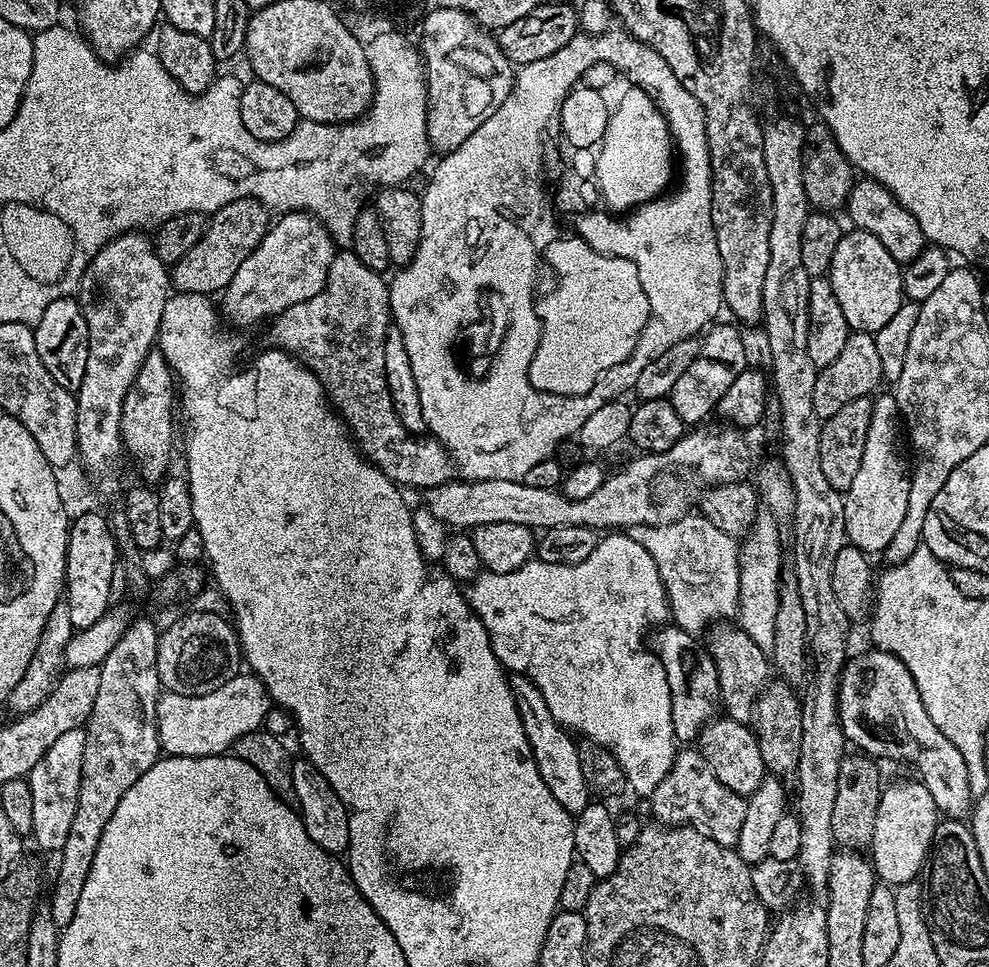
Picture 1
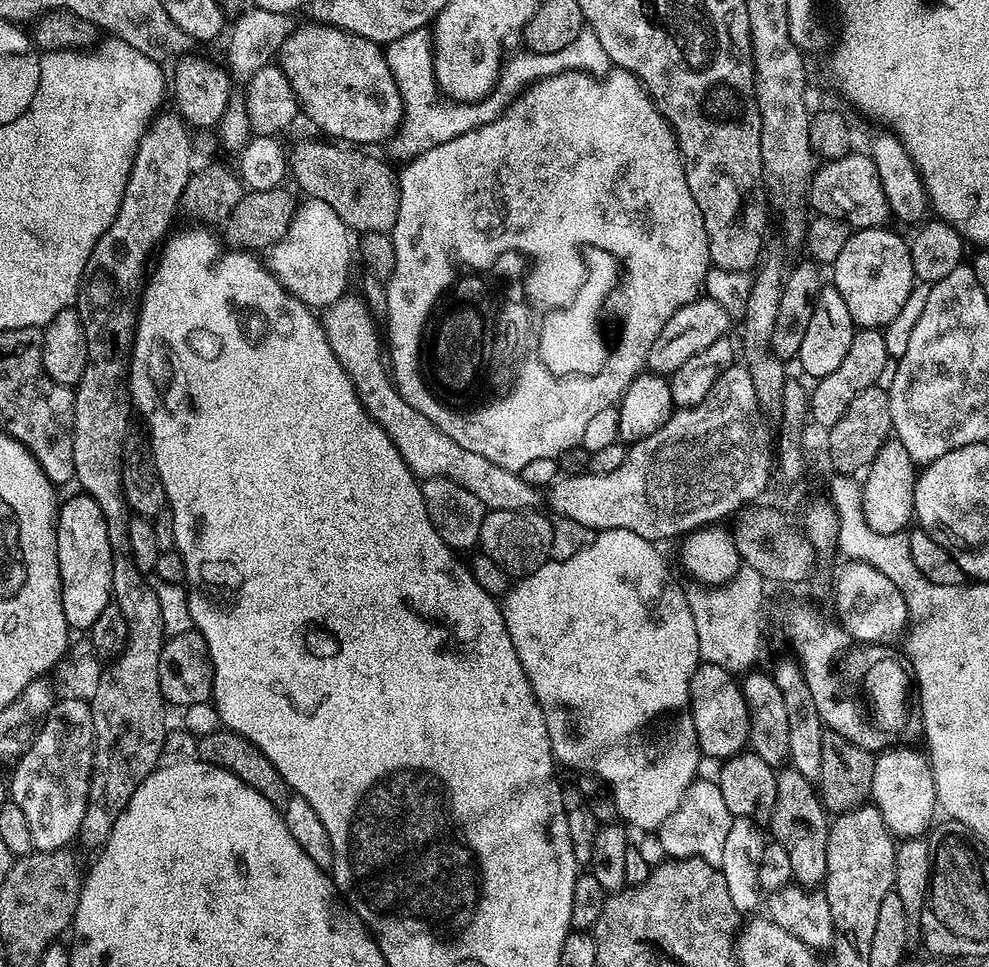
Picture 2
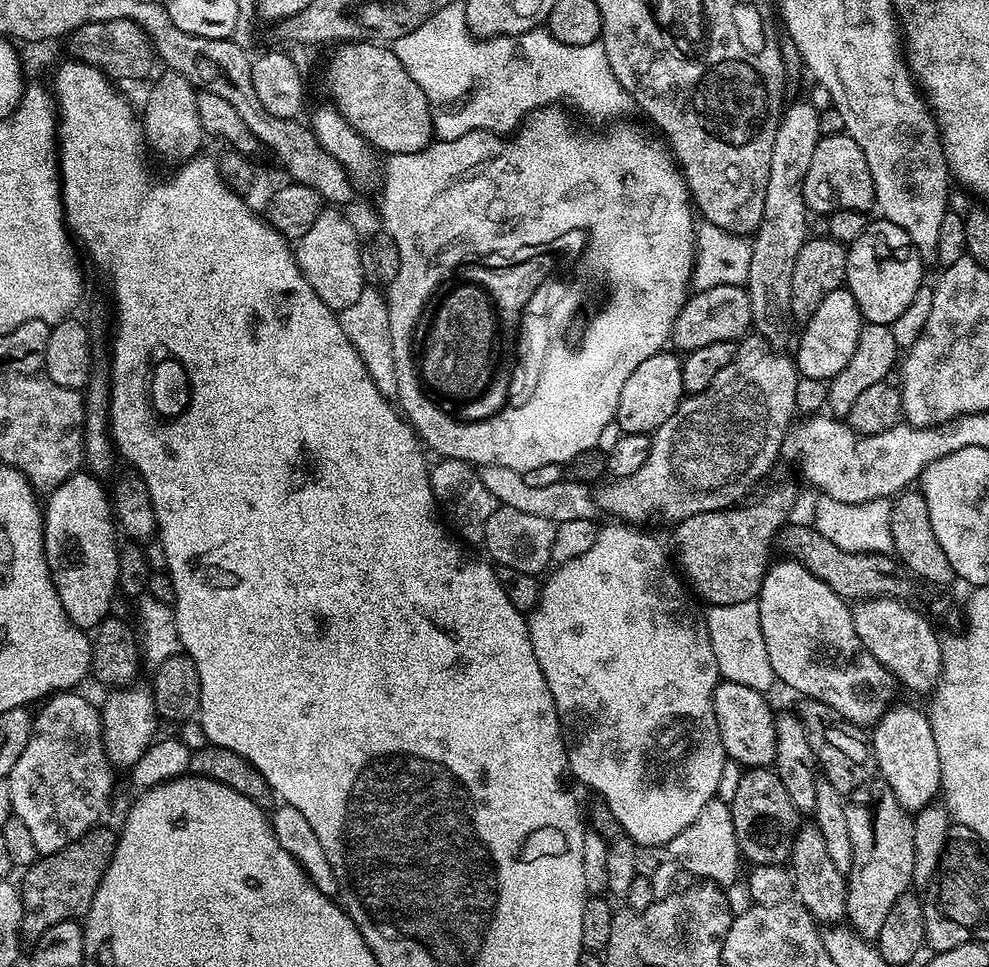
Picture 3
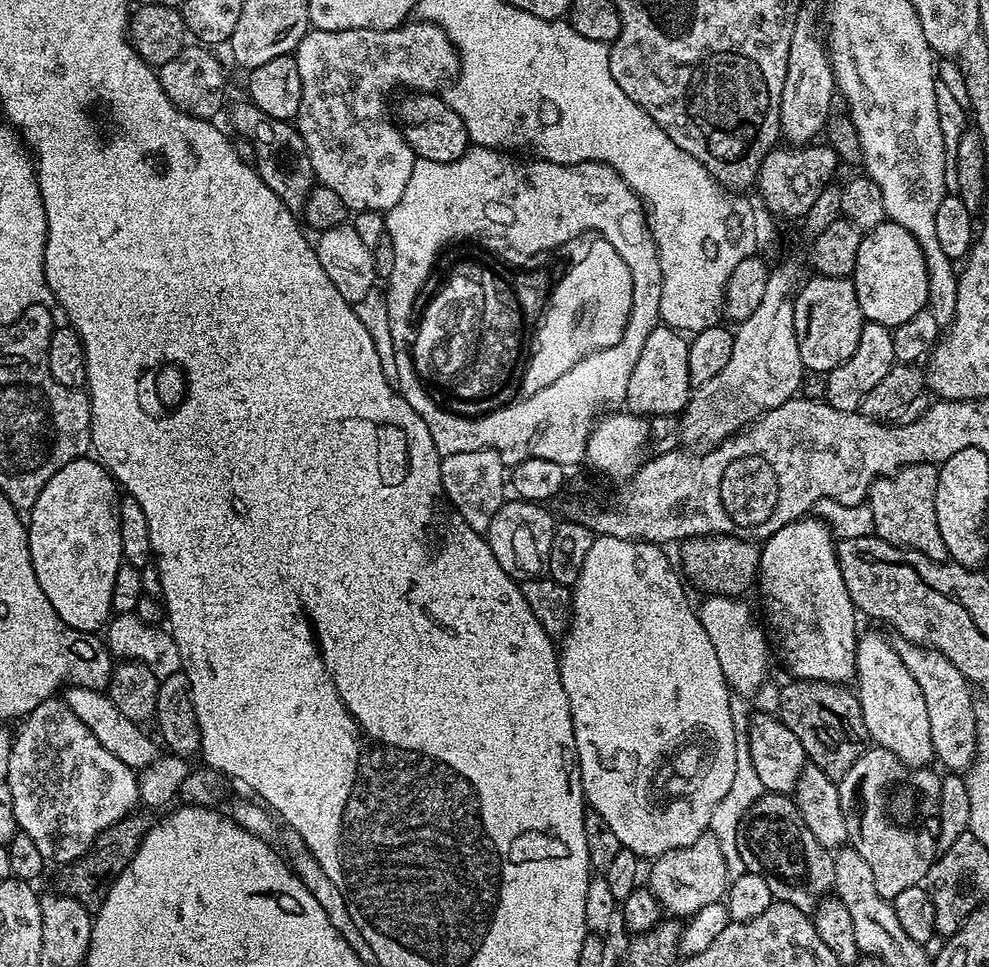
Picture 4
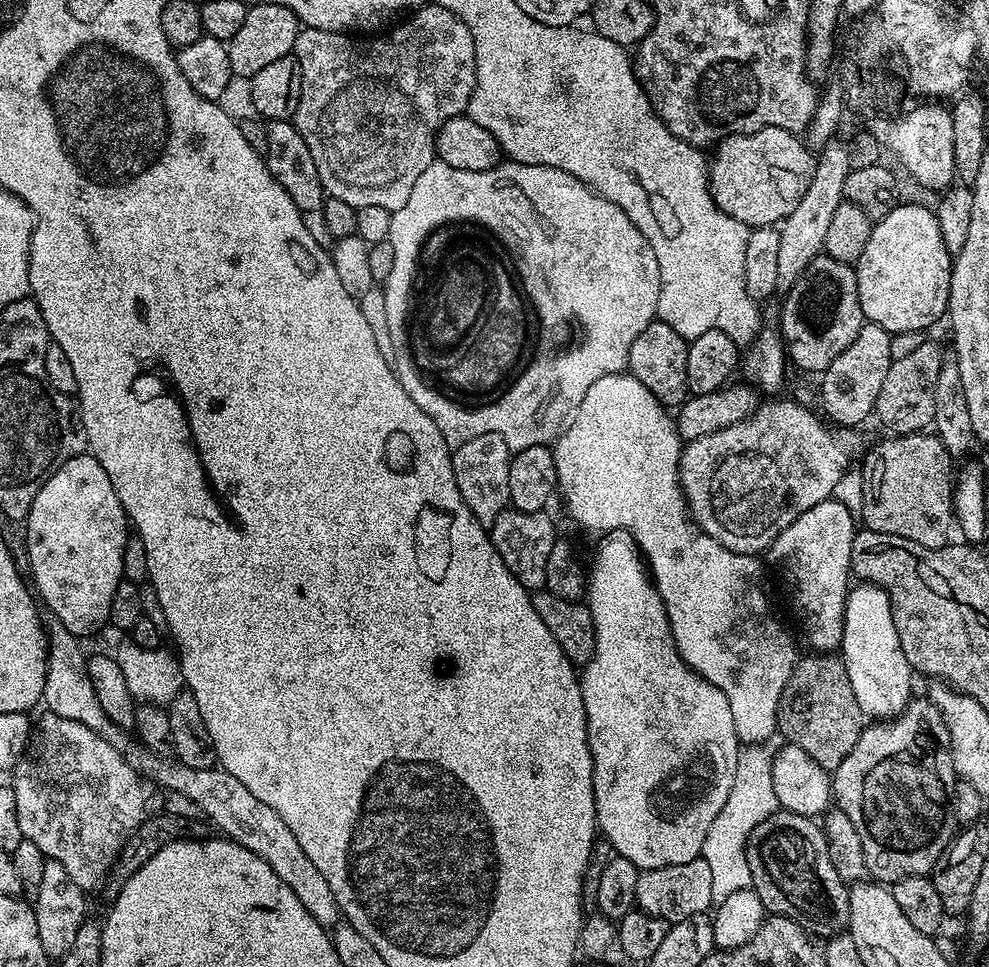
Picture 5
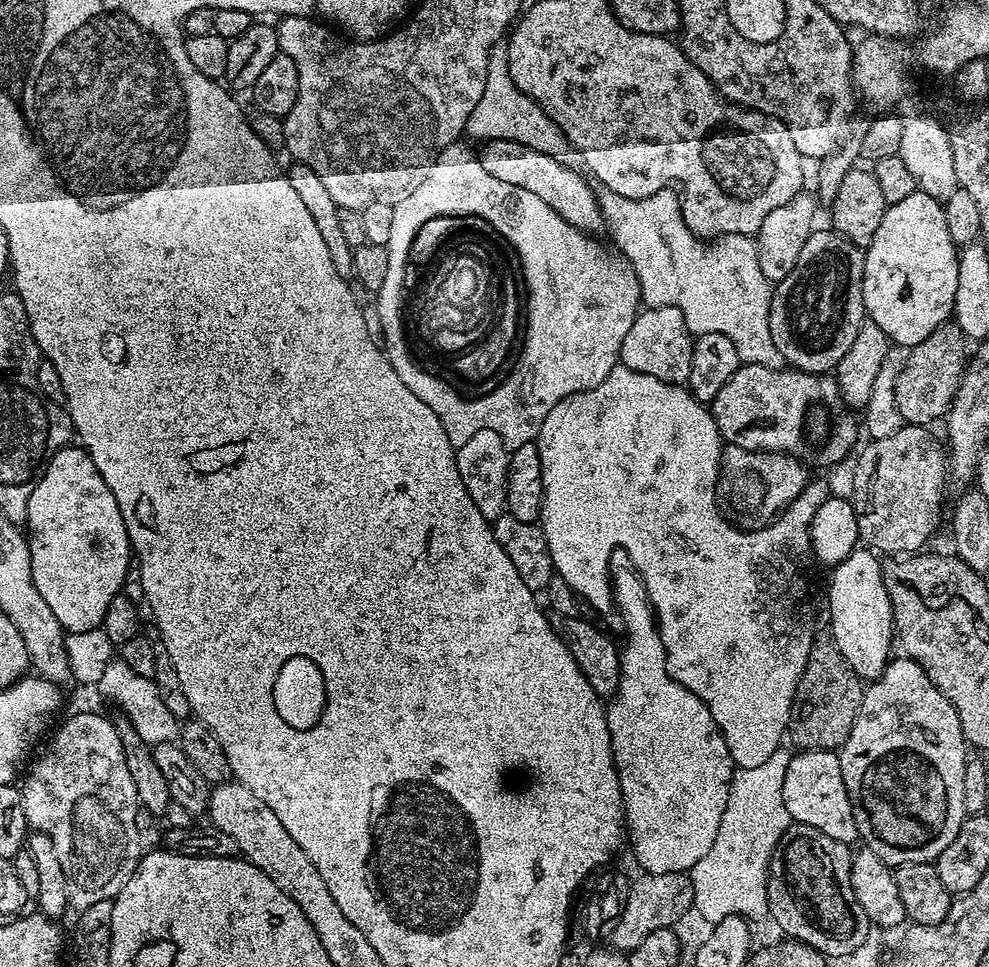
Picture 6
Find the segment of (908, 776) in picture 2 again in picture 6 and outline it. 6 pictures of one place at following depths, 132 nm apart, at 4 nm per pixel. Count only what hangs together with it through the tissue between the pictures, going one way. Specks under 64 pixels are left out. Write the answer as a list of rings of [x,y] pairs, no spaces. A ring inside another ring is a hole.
[[[857,546],[845,560],[836,564],[831,572],[832,577],[828,580],[828,620],[832,623],[831,639],[836,641],[838,650],[842,650],[842,658],[850,662],[854,674],[860,677],[861,681],[877,680],[884,673],[884,668],[887,667],[893,655],[892,644],[894,648],[892,603],[888,597],[888,588],[884,584],[881,557],[867,547]]]

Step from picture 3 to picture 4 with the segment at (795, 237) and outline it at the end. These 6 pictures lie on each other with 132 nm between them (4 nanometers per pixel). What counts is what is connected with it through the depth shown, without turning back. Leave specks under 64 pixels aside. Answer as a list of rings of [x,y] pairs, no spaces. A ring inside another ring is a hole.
[[[801,7],[796,25],[794,26],[794,38],[790,38],[790,54],[786,58],[786,82],[782,82],[782,98],[780,99],[780,134],[789,145],[808,146],[817,139],[816,136],[825,131],[828,117],[833,115],[832,95],[837,95],[836,79],[832,73],[832,63],[828,57],[825,41],[816,33],[816,16],[808,9]]]

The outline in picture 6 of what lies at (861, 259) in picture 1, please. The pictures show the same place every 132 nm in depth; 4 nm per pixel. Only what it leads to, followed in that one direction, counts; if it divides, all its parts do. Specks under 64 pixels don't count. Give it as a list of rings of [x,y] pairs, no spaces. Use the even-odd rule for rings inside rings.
[[[917,190],[910,198],[887,205],[882,223],[874,233],[874,242],[870,242],[864,254],[862,298],[867,319],[882,326],[892,344],[903,344],[911,350],[922,338],[930,338],[938,326],[949,323],[954,310],[954,294],[958,294],[959,261],[958,246],[950,238],[950,229],[946,226],[943,203]]]

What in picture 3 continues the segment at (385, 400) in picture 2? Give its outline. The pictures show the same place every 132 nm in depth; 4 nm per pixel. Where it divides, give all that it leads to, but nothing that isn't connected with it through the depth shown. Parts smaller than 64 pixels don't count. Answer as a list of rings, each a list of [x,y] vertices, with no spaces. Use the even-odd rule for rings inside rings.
[[[493,464],[481,467],[479,474],[482,482],[486,482],[486,490],[494,494],[497,505],[522,510],[522,514],[535,514],[538,518],[546,518],[555,525],[570,522],[573,518],[597,519],[598,500],[589,485],[561,478],[558,482],[554,482],[554,486],[530,486],[526,483],[524,473]]]

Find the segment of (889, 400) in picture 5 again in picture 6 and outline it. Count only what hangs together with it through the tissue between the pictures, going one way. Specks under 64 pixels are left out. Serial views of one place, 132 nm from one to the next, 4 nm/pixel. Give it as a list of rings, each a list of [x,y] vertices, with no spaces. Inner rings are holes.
[[[954,322],[938,326],[930,338],[922,338],[922,342],[912,347],[906,370],[898,374],[898,386],[894,386],[894,402],[898,402],[898,414],[902,414],[905,424],[932,426],[939,416],[941,419],[952,407],[952,399],[956,397],[970,359],[968,347],[968,337]]]

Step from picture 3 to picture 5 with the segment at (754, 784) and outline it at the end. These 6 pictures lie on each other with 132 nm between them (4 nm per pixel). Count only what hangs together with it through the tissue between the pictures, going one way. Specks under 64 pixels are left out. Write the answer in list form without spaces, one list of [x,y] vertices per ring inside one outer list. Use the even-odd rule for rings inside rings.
[[[776,811],[770,818],[766,818],[766,822],[754,826],[748,839],[746,858],[750,862],[752,888],[756,890],[771,915],[785,916],[798,922],[816,938],[839,936],[847,929],[850,918],[849,885],[838,874],[838,870],[834,870],[834,862],[830,862],[830,850],[826,846],[824,829],[815,819],[793,812]]]

